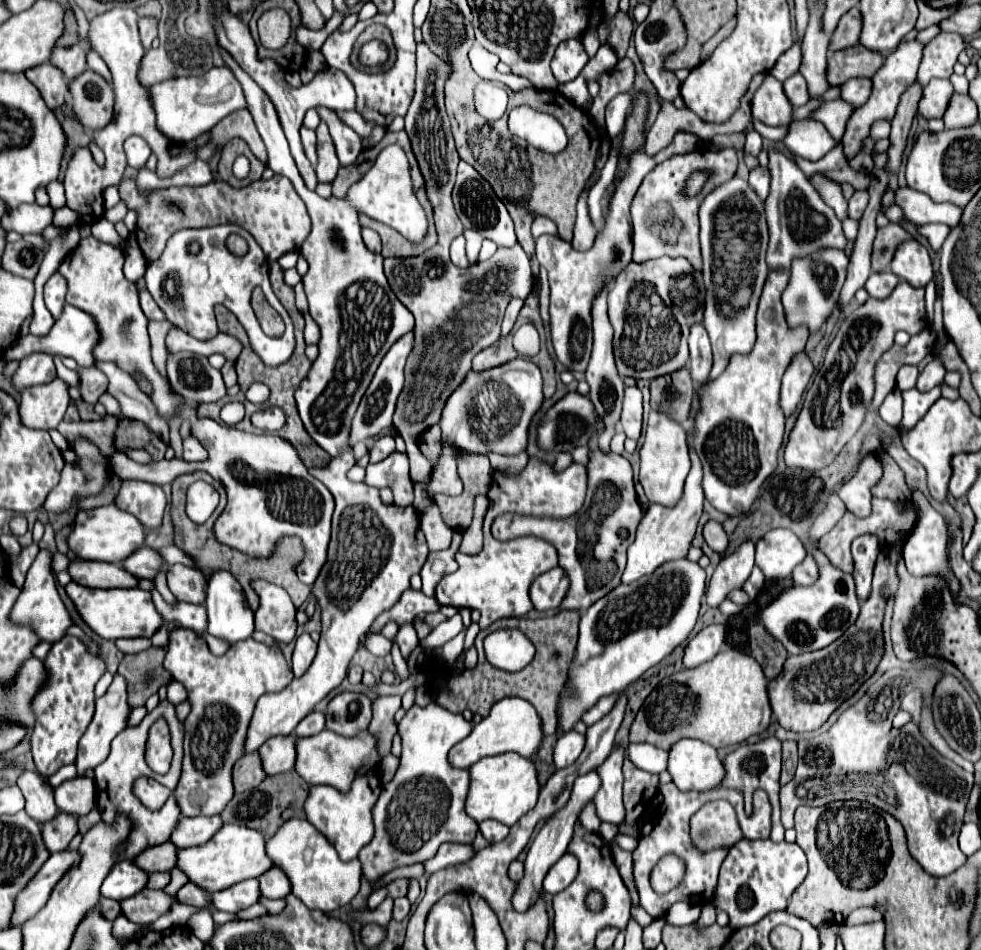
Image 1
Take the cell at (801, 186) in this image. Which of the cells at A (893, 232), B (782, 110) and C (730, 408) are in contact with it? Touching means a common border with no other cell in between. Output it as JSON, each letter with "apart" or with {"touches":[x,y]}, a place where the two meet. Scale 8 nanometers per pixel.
{"A":"apart","B":"apart","C":{"touches":[778,269]}}

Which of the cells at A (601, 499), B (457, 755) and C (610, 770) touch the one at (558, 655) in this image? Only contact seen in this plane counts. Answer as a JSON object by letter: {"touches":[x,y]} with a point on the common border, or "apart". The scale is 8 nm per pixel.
{"A":{"touches":[571,609]},"B":{"touches":[531,706]},"C":"apart"}

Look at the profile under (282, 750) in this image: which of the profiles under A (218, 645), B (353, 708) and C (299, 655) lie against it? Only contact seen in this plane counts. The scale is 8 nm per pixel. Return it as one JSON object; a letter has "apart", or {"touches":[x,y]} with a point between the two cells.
{"A":"apart","B":"apart","C":"apart"}

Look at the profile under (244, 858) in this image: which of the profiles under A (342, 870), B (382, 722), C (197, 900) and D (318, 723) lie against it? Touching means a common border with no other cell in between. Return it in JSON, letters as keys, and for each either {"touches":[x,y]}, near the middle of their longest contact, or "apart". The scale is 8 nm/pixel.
{"A":{"touches":[268,854]},"B":"apart","C":{"touches":[200,887]},"D":"apart"}

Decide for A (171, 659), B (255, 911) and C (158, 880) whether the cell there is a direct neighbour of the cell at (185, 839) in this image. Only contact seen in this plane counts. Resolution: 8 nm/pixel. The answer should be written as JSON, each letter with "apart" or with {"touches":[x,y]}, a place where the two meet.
{"A":{"touches":[201,815]},"B":"apart","C":"apart"}

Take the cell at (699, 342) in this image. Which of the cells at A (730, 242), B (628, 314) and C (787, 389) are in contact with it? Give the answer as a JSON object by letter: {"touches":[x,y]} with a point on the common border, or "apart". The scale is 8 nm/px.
{"A":{"touches":[711,349]},"B":{"touches":[687,341]},"C":"apart"}

